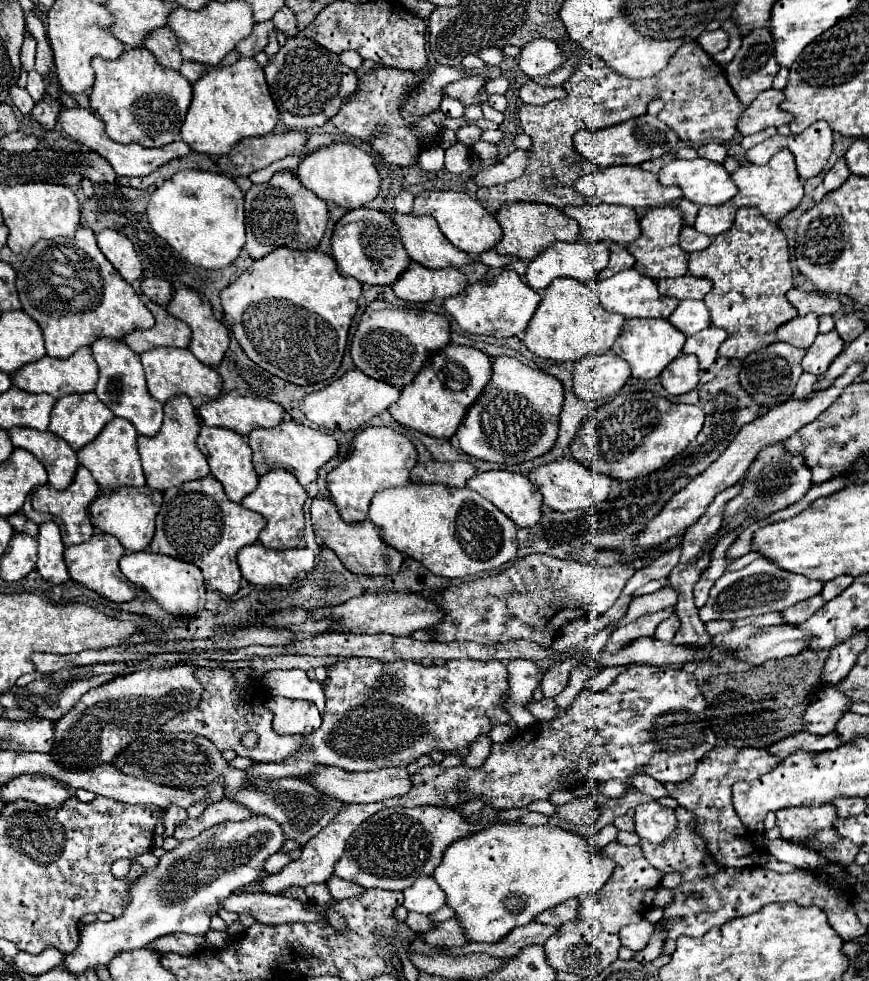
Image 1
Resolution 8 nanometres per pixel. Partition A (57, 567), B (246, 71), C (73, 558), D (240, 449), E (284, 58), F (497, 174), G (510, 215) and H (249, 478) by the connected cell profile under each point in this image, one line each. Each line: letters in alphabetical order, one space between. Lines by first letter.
A
B
C
D H
E
F
G

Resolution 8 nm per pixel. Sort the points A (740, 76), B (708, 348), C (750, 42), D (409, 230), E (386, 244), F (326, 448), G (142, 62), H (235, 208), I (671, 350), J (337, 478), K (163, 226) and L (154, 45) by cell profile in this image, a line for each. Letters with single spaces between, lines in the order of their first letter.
A C
B
D
E
F
G
H K
I
J
L

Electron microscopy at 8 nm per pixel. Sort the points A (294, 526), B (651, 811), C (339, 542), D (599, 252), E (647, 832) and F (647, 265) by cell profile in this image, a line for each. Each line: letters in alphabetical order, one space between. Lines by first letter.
A
B E
C
D
F

